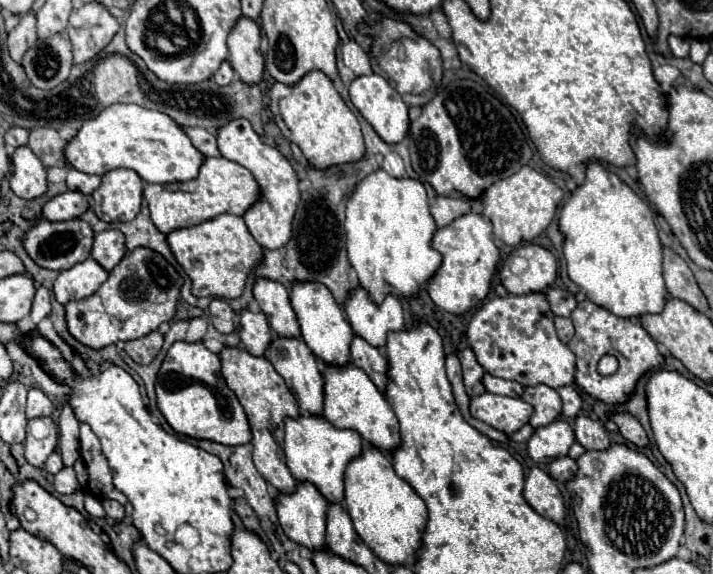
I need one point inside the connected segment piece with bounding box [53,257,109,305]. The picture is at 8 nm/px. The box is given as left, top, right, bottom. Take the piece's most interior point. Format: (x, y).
(83, 279)

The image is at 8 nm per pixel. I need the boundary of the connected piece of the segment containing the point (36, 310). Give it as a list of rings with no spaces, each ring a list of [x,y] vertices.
[[[39,287],[33,299],[33,309],[31,309],[31,319],[33,323],[39,323],[43,317],[47,317],[51,311],[51,303],[49,303],[49,291],[45,287]]]

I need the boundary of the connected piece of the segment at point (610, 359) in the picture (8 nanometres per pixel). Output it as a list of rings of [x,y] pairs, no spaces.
[[[603,355],[599,361],[599,373],[601,375],[613,375],[617,371],[617,367],[619,367],[619,363],[613,355]]]

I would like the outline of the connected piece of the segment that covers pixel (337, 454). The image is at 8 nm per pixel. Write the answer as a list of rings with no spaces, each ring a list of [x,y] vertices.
[[[301,415],[299,419],[285,421],[285,441],[283,451],[287,459],[287,467],[297,481],[309,481],[319,489],[319,493],[329,503],[341,503],[343,493],[343,475],[349,461],[357,459],[363,451],[363,439],[351,429],[337,429],[327,419]]]

